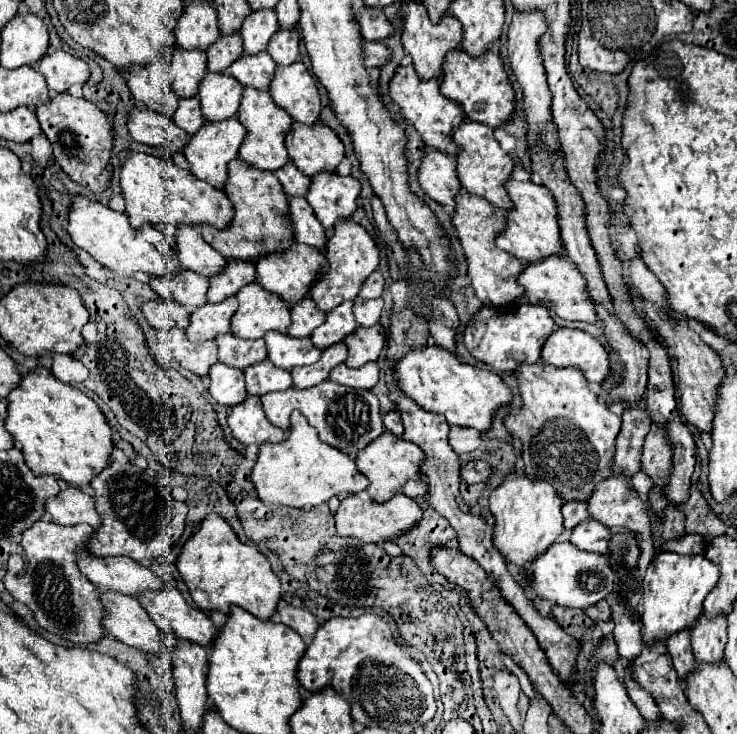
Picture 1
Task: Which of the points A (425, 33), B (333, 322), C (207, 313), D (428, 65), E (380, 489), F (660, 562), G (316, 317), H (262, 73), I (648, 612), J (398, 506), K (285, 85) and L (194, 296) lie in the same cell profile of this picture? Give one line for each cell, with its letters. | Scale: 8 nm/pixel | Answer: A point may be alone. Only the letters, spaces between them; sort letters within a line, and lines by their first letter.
A D
B
C
E
F I
G
H
J
K
L

